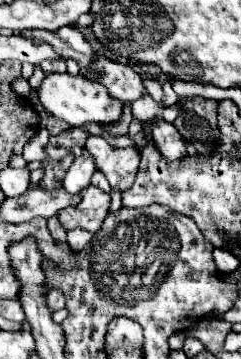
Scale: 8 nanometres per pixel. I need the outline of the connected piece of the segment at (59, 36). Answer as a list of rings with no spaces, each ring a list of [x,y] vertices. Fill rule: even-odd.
[[[61,27],[59,31],[31,29],[31,31],[21,31],[21,35],[53,45],[53,49],[61,57],[77,61],[83,77],[87,77],[89,81],[97,81],[99,79],[101,73],[91,69],[91,63],[95,61],[95,53],[93,53],[89,41],[83,37],[83,33],[79,29],[75,29],[75,27]]]

